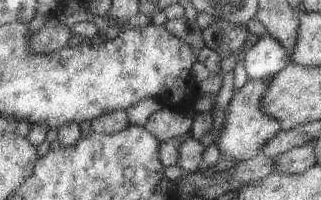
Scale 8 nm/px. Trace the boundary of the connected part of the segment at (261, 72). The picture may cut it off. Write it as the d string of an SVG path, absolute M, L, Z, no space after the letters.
M268 33L261 36L244 58L247 78L254 80L271 79L289 64L286 47Z

